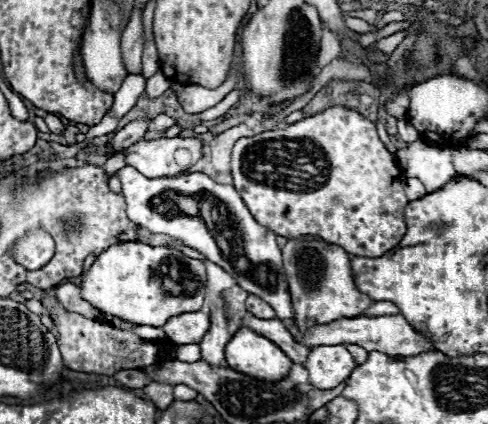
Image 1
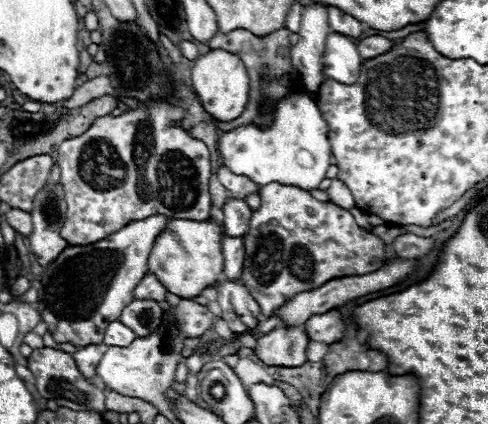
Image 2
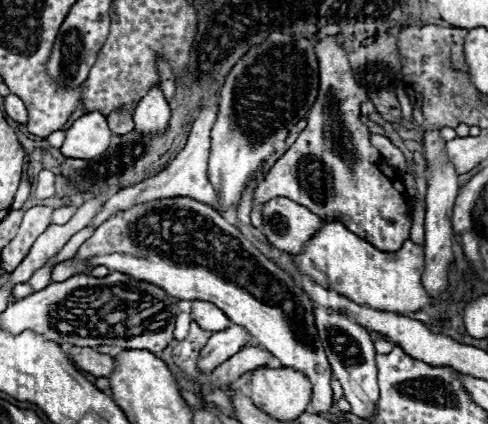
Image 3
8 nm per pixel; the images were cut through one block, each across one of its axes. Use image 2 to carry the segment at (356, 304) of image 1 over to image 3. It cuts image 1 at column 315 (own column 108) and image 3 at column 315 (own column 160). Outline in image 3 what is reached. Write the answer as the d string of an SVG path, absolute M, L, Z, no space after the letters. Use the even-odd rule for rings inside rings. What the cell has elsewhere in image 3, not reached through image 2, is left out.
M276 196L262 206L262 234L274 248L296 254L320 230L322 220L308 208Z

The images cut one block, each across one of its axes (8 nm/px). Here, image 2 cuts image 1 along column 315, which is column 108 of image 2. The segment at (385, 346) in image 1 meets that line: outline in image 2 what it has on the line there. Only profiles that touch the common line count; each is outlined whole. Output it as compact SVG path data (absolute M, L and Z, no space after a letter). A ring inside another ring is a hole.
M114 320L114 322L106 328L104 344L106 344L106 346L120 346L120 348L124 348L124 346L132 344L134 338L136 338L136 334L134 334L128 326L124 326L122 322Z

